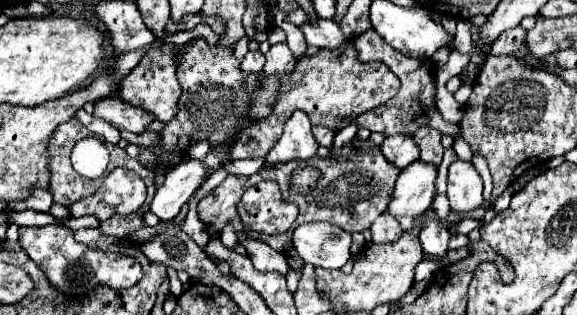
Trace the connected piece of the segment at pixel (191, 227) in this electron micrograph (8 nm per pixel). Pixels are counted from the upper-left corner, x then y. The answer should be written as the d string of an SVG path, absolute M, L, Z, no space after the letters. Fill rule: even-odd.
M195 208L189 210L189 214L185 216L181 228L183 228L183 232L189 234L201 248L205 248L205 244L209 242L209 234L207 234L207 230L205 230L205 224L199 220Z

